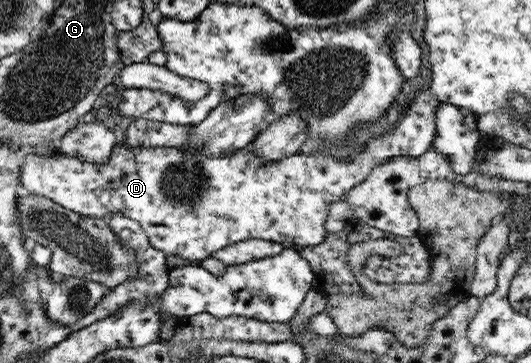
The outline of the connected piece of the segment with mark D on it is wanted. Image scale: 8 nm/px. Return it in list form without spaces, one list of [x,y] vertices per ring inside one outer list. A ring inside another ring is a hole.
[[[430,87],[419,89],[418,94],[412,95],[406,116],[395,129],[389,129],[378,139],[368,138],[360,153],[350,156],[348,152],[341,158],[297,153],[280,161],[264,163],[250,151],[249,146],[234,151],[228,157],[204,157],[204,151],[166,147],[140,147],[134,150],[123,142],[115,145],[108,163],[102,165],[84,163],[80,157],[60,151],[44,157],[28,153],[20,179],[28,192],[52,198],[64,208],[91,218],[108,219],[112,212],[122,212],[141,225],[154,249],[164,252],[166,256],[177,255],[188,262],[202,262],[219,249],[254,238],[277,241],[285,248],[299,252],[302,248],[323,243],[328,234],[325,228],[328,206],[364,183],[374,167],[384,164],[392,156],[420,157],[431,149],[436,137],[435,112],[440,104],[442,101],[432,95]]]

